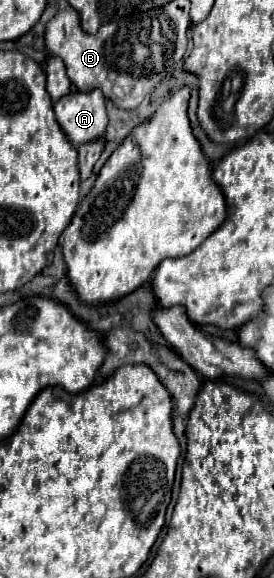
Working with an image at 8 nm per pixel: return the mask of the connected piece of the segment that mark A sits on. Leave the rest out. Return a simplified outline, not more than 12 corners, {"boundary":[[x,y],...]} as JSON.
{"boundary":[[98,89],[54,103],[74,147],[106,133],[106,99]]}

